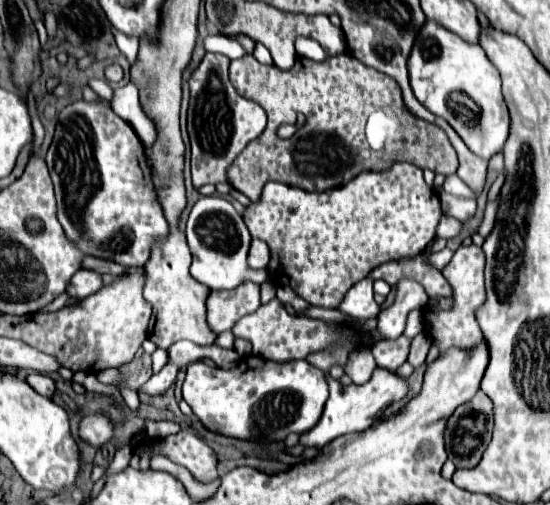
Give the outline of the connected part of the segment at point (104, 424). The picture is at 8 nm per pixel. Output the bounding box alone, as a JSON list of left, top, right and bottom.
[80,414,114,446]

